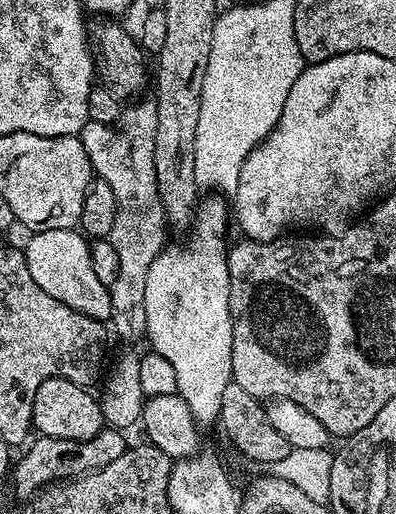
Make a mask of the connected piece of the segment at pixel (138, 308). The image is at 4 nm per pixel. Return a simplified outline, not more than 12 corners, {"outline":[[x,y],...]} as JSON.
{"outline":[[157,106],[79,133],[117,203],[109,320],[145,336],[147,270],[167,244],[155,176]]}

